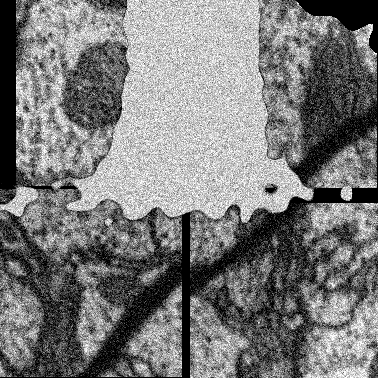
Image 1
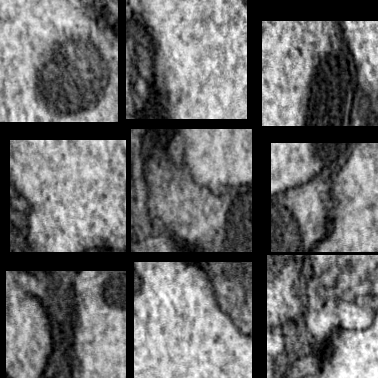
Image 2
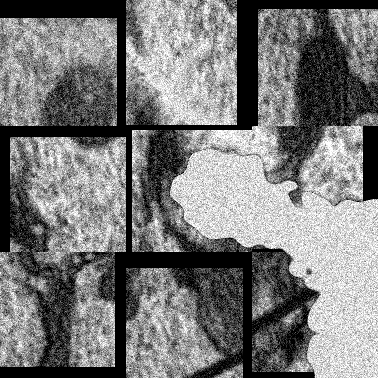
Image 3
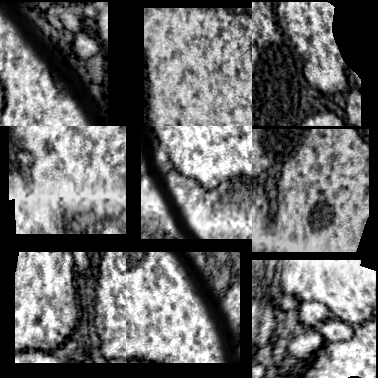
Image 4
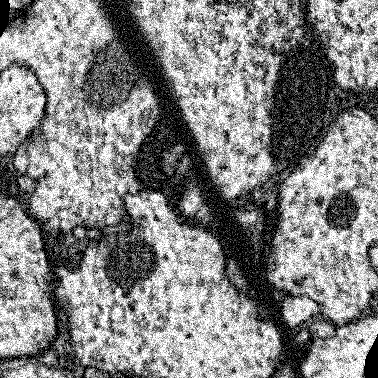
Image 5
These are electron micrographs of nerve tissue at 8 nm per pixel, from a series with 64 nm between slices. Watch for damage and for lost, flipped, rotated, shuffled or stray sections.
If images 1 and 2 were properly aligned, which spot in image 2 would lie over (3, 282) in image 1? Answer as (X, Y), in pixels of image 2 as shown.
(11, 299)

